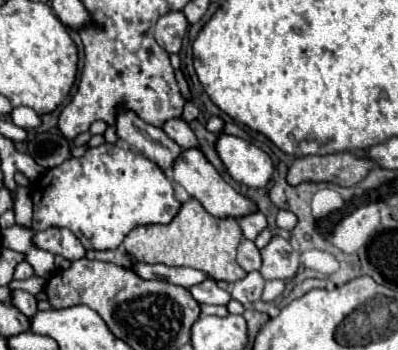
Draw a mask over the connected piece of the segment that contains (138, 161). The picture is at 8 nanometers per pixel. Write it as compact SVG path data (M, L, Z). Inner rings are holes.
M118 144L88 148L82 158L50 168L32 186L32 228L68 228L86 250L114 250L124 236L142 224L168 224L180 210L164 172L146 156Z

